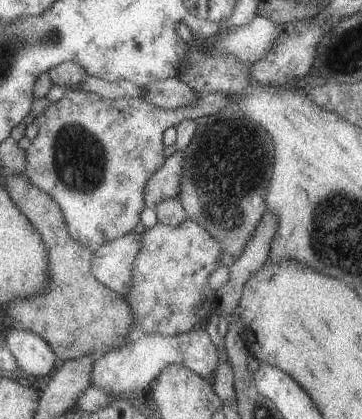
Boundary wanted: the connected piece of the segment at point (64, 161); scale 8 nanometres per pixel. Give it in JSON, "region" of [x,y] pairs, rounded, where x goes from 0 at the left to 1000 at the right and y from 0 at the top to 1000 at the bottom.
{"region":[[[182,215],[166,239],[141,243],[110,277],[83,284],[105,298],[105,313],[69,358],[66,420],[166,494],[188,558],[227,587],[257,597],[343,563],[381,535],[387,506],[403,494],[398,442],[456,384],[448,315],[500,286],[591,272],[635,251],[646,251],[646,234],[602,220],[547,232],[525,253],[453,260],[378,232],[304,239],[254,220]]]}

